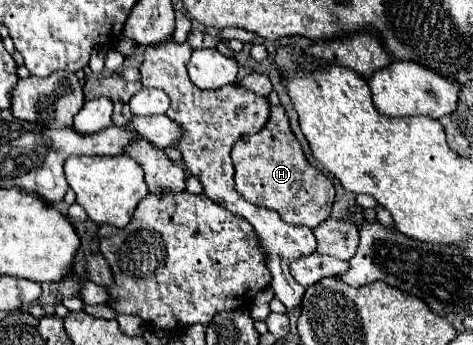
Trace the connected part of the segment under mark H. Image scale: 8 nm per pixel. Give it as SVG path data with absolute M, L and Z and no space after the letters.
M281 106L271 108L271 116L259 134L243 136L231 152L235 166L235 188L251 204L275 210L287 224L319 226L329 218L335 188L333 182L315 166L311 166L301 144L289 130L289 118Z

